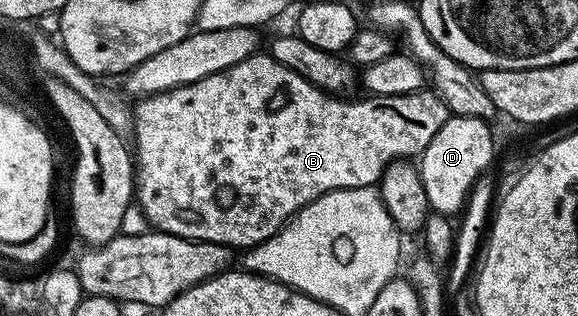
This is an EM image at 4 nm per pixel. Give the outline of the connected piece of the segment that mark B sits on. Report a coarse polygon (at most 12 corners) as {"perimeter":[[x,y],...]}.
{"perimeter":[[271,53],[135,103],[161,234],[251,248],[375,187],[435,89],[328,94]]}

